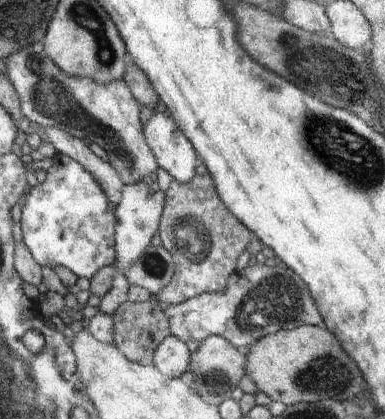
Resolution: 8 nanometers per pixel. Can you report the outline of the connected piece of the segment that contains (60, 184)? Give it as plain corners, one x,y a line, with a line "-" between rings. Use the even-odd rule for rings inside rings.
56,153
53,159
54,164
47,170
46,180
30,188
26,200
23,200
21,219
23,242
42,267
64,266
70,272
74,272
77,278
91,280
102,268
108,268
116,262
115,205
110,204
110,198
84,165
78,164
78,161
64,153

